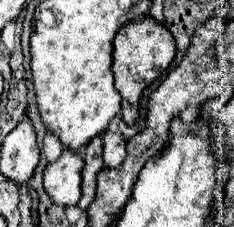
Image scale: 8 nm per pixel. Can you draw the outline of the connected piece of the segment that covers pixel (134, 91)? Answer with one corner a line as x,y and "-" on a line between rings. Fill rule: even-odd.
152,16
132,20
120,28
114,38
112,52
112,72
114,88
122,96
122,118
126,124
134,124
138,118
138,102
148,84
152,84
162,70
166,70
176,56
176,42
172,34
164,28
164,22
156,22

